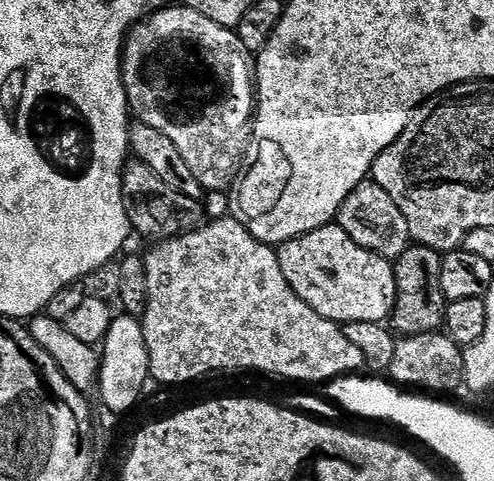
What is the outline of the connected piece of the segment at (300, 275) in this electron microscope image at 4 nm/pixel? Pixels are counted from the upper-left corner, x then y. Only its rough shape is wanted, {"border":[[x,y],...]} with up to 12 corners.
{"border":[[324,225],[276,250],[307,307],[385,323],[393,262]]}

